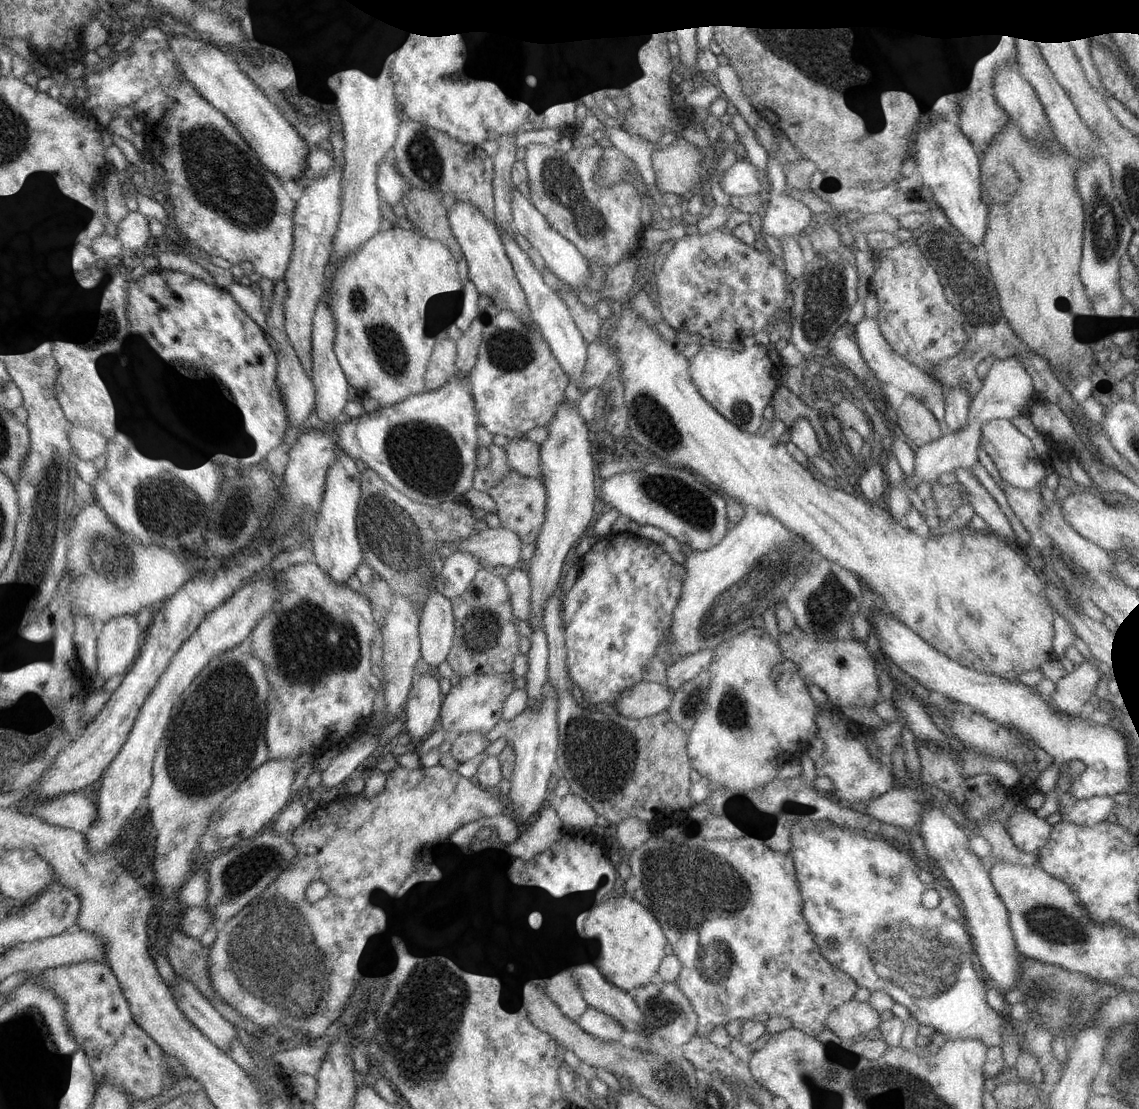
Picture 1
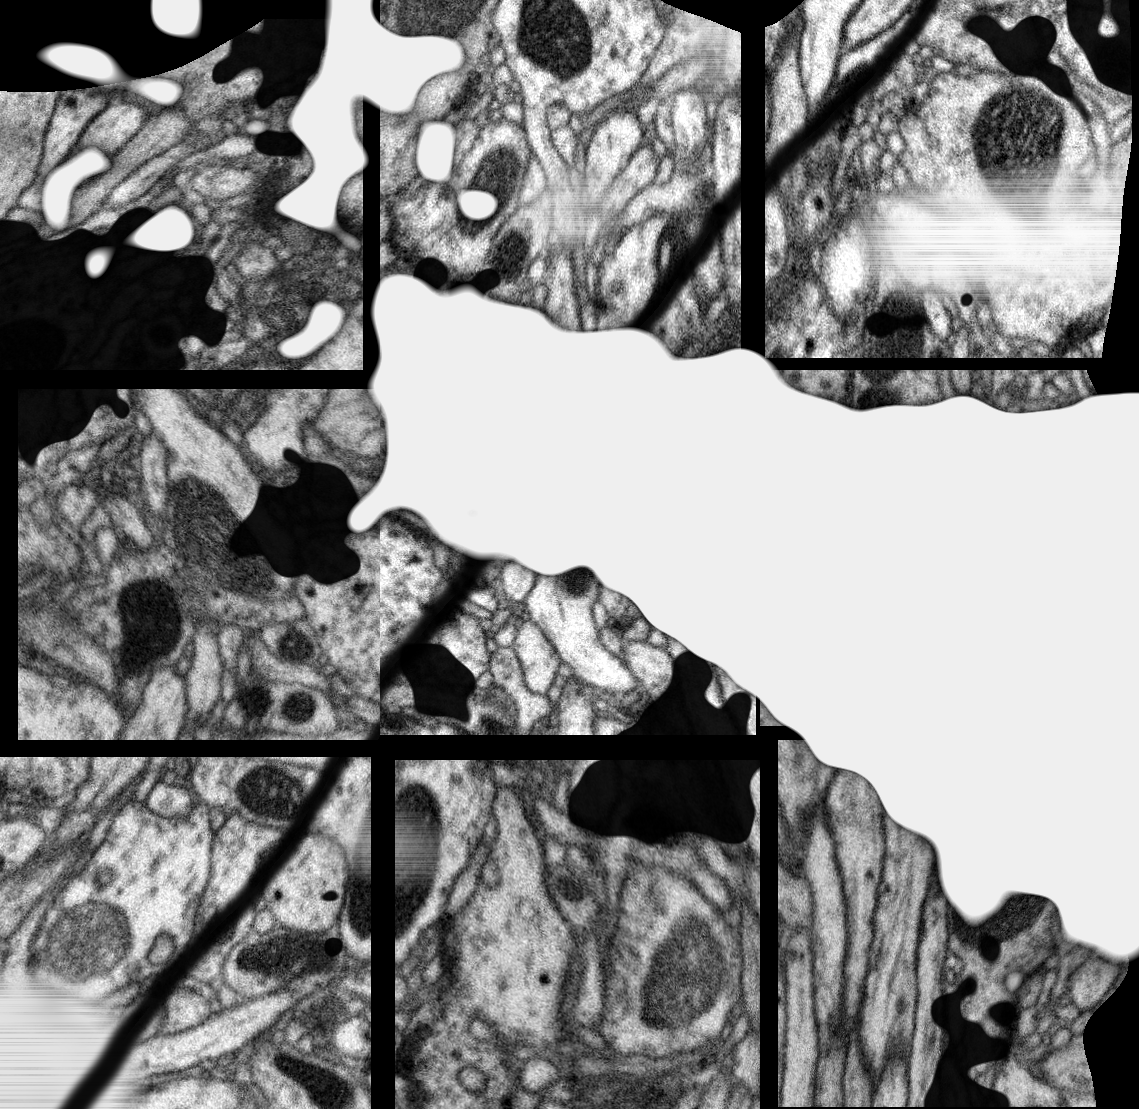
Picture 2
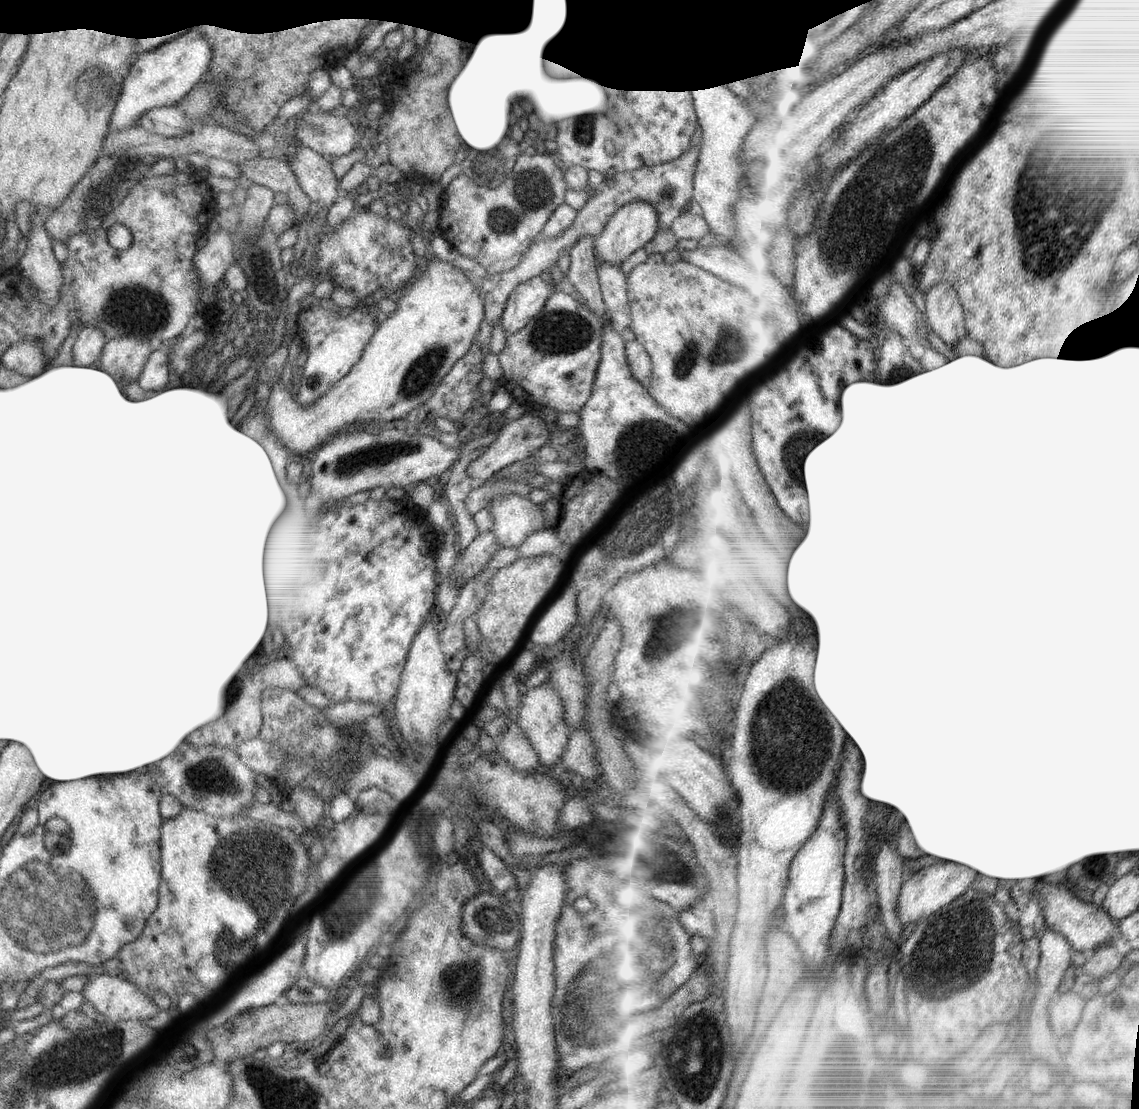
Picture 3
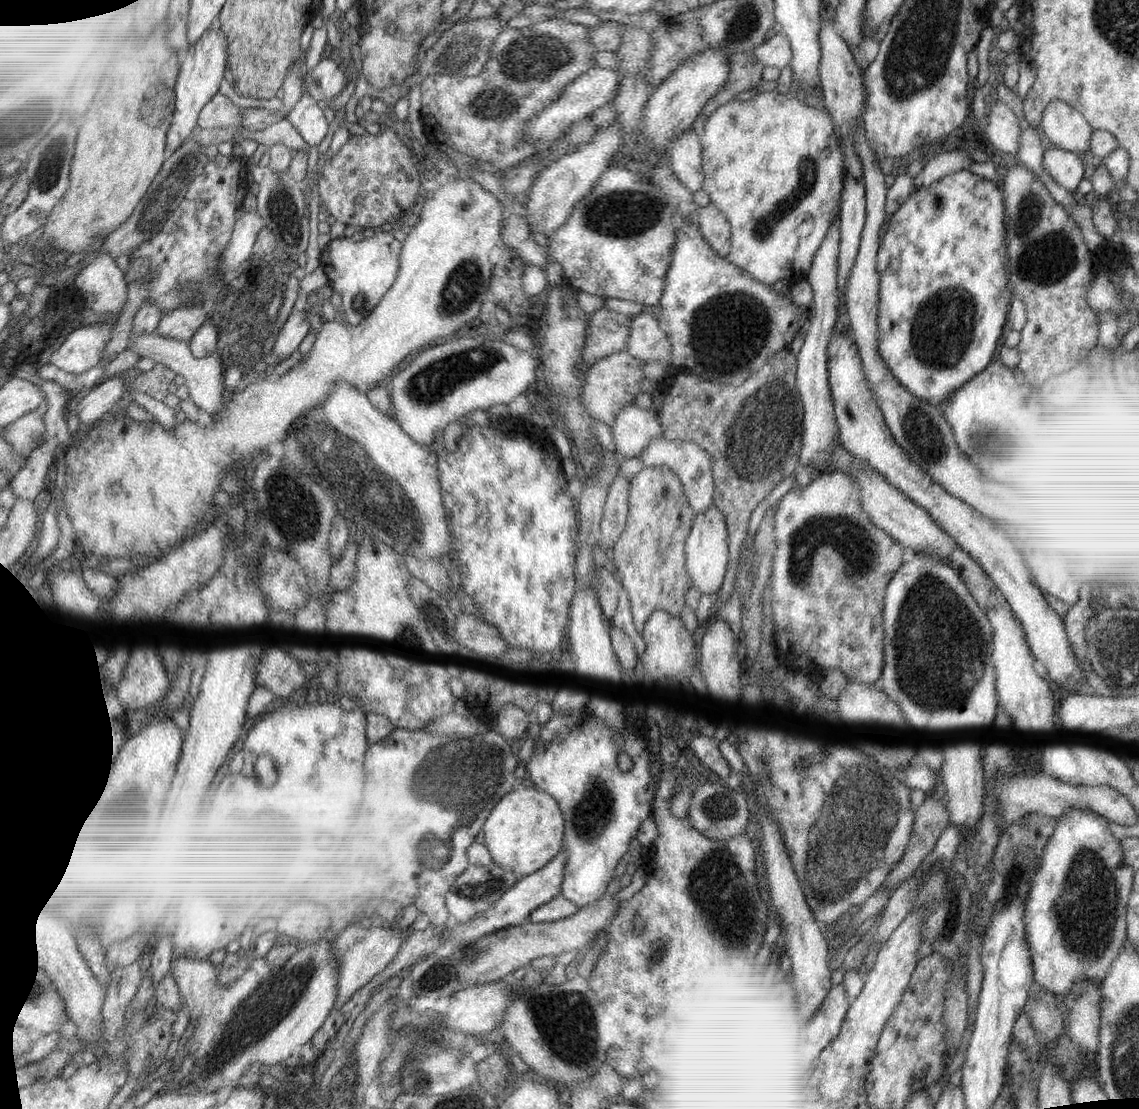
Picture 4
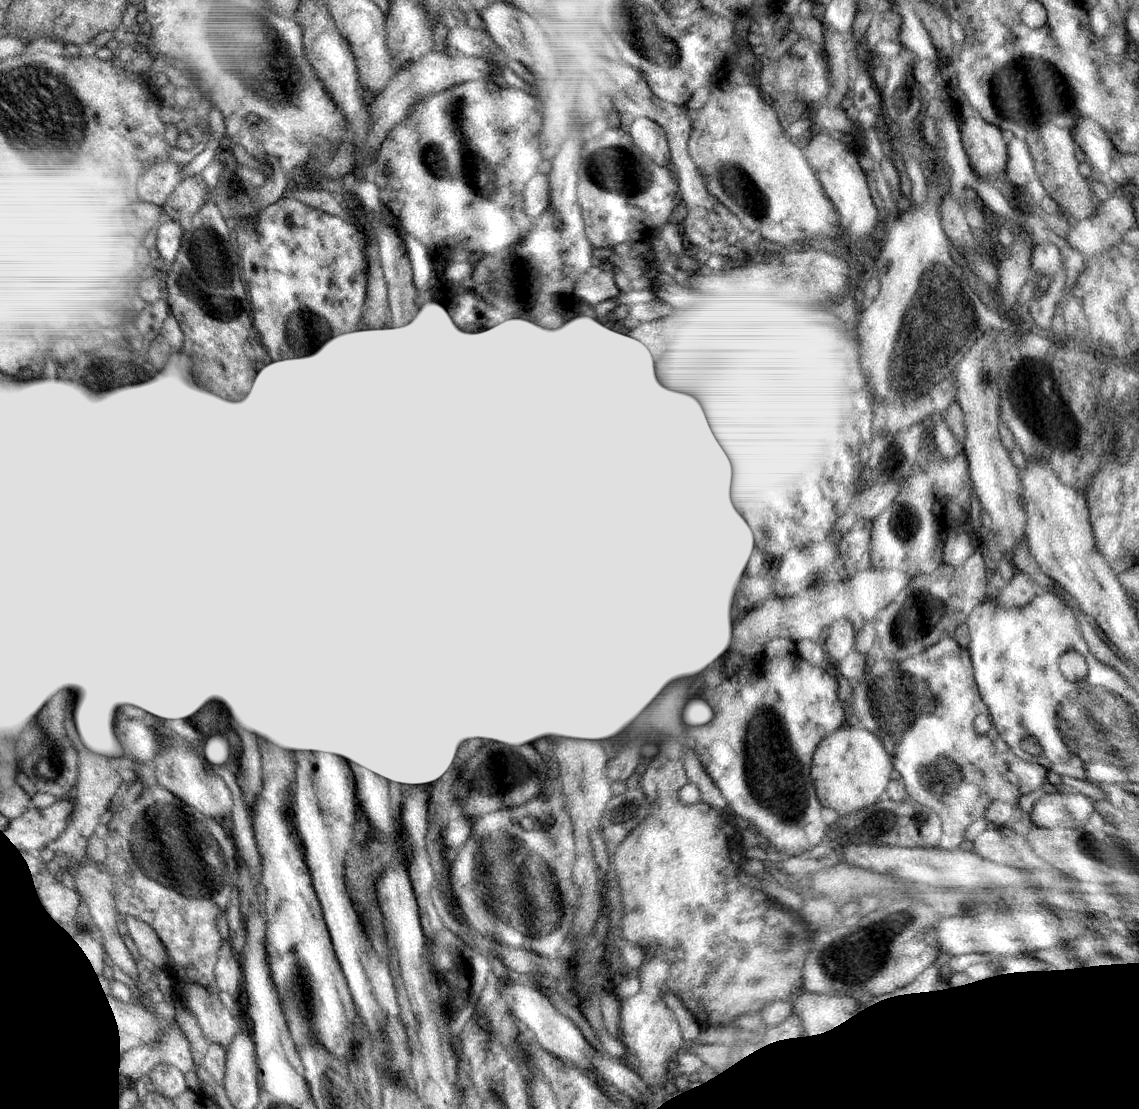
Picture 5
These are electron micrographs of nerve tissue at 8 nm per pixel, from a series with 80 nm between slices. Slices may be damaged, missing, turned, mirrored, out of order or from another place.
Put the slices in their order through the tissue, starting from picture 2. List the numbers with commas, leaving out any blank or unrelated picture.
2, 5, 3, 4, 1

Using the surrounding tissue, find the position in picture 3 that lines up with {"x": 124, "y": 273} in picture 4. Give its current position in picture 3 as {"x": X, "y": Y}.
{"x": 68, "y": 273}

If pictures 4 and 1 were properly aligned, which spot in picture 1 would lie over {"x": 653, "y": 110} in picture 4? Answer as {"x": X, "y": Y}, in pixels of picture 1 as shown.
{"x": 495, "y": 246}

